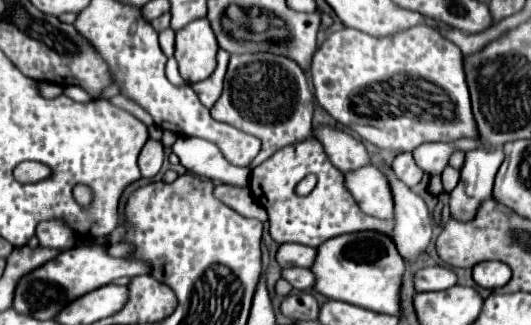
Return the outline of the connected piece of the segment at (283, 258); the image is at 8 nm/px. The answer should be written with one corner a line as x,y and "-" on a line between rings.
282,244
278,248
276,260
282,268
292,268
292,266
312,268
316,260
316,248
310,248
304,244

